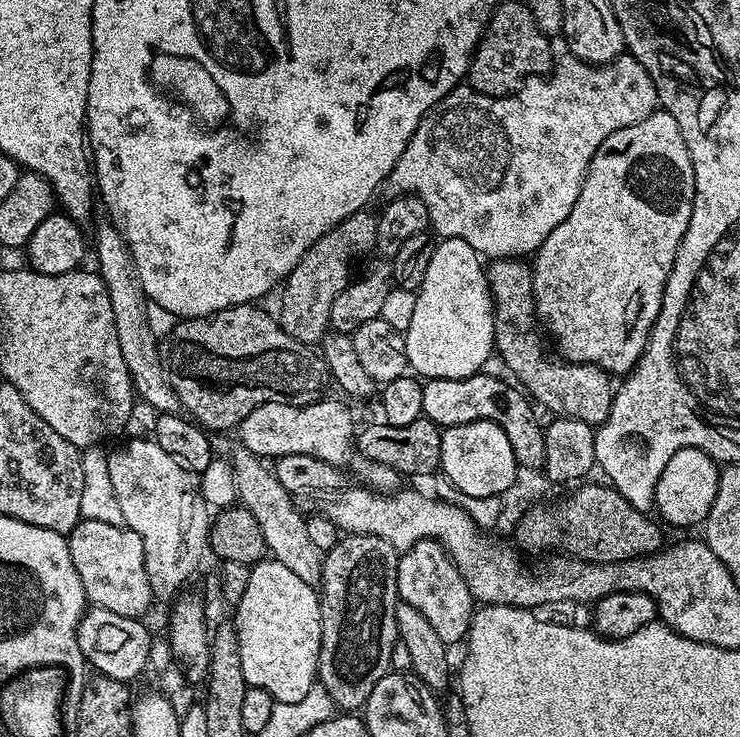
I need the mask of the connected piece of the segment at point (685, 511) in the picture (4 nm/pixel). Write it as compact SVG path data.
M697 448L678 450L666 462L666 470L662 470L662 478L658 478L656 487L655 511L660 511L659 519L665 525L673 524L676 528L692 528L703 525L708 519L708 511L718 494L718 482L721 469L717 461Z

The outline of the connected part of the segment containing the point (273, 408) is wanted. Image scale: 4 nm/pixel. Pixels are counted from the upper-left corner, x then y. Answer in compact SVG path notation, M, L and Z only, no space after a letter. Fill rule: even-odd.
M321 398L314 404L287 404L286 402L266 402L246 418L242 418L238 429L238 442L246 446L256 456L261 458L279 458L284 455L304 454L322 459L345 470L351 469L361 476L368 488L391 493L401 483L400 473L390 466L372 464L371 461L358 458L356 451L357 425L352 425L352 412L340 400ZM352 464L352 468L350 467ZM396 484L396 485L395 485Z

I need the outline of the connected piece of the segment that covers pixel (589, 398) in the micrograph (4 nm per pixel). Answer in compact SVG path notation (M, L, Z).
M520 258L492 260L486 268L495 308L495 351L513 370L516 384L541 409L549 408L556 416L578 418L587 424L599 426L606 422L606 418L610 418L613 377L596 364L574 364L544 349L545 337L535 332L538 317L536 304L532 301L532 269L524 263Z

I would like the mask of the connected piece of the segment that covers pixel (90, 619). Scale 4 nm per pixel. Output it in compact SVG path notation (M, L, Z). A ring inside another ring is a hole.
M95 606L89 607L80 619L78 626L78 646L82 650L85 661L92 664L101 676L109 676L112 680L132 682L132 679L152 660L152 636L148 633L147 623L134 616L114 614L114 610L106 610Z

